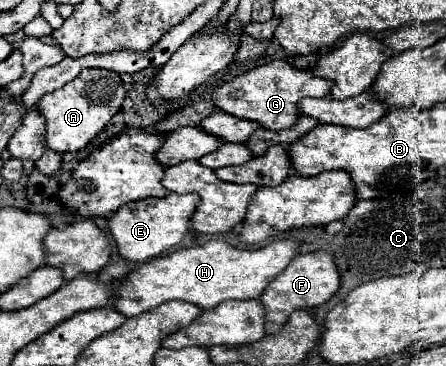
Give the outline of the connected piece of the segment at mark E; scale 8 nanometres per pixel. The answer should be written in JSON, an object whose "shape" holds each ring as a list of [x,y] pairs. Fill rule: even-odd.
{"shape":[[[167,193],[161,199],[141,199],[121,205],[121,209],[117,209],[109,217],[109,231],[117,243],[119,255],[135,263],[143,263],[163,255],[165,251],[181,243],[183,237],[187,235],[195,207],[197,207],[197,195],[179,195],[179,193]]]}

